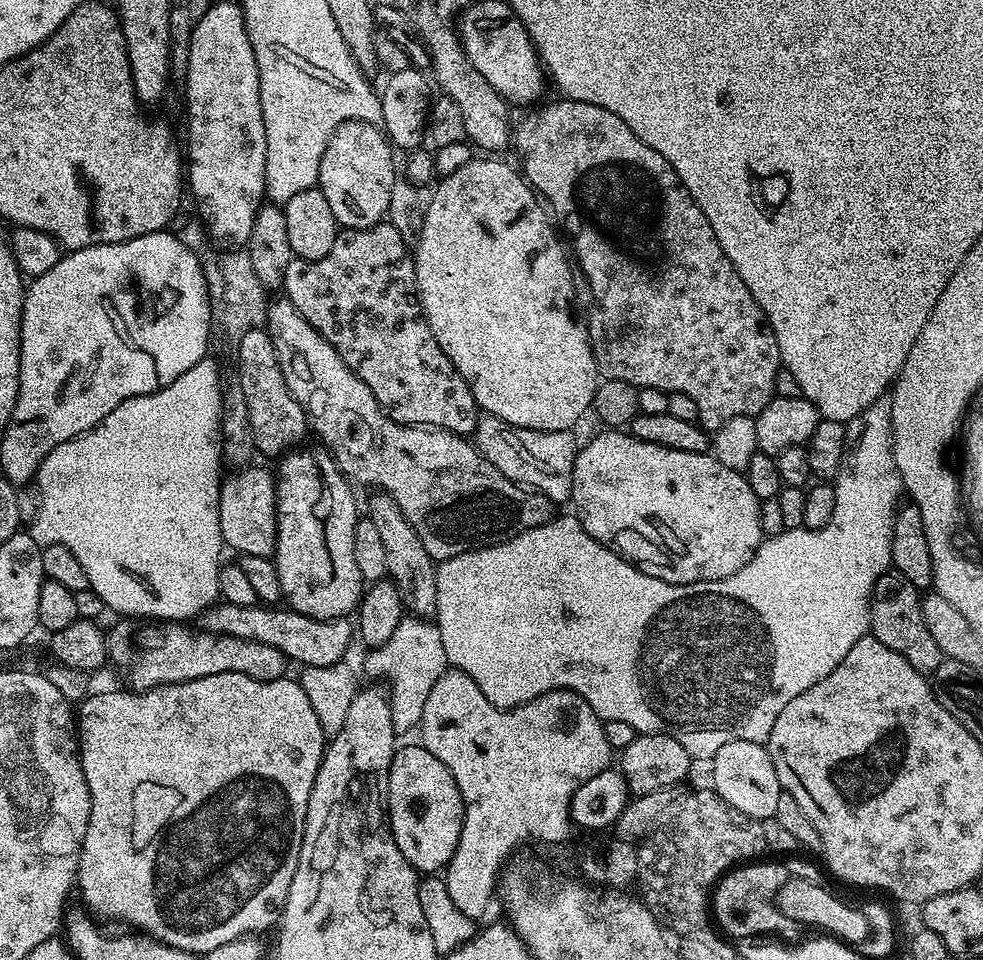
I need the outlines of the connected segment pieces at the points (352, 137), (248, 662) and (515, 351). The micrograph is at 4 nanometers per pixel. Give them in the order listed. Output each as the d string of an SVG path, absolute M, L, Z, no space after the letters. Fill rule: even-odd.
M347 120L338 126L338 130L334 130L326 146L326 154L322 154L318 187L322 194L326 194L326 202L330 202L330 210L334 210L334 218L341 229L369 228L387 217L391 190L398 179L398 171L391 160L392 150L393 145L387 135L366 120Z
M120 618L117 619L117 621L117 624L114 625L112 629L109 627L106 632L108 638L108 659L111 667L122 677L123 683L127 685L129 689L137 692L146 692L149 688L161 688L163 684L181 684L187 680L193 680L194 678L206 678L210 674L226 674L227 672L246 674L255 680L270 682L271 680L285 679L287 672L284 671L290 667L289 659L284 656L281 650L275 649L274 646L266 645L264 642L258 642L257 640L243 640L242 638L234 638L233 636L220 636L216 632L209 632L207 630L199 630L200 632L195 632L194 629L188 628L192 626L189 626L184 622L165 622L162 620L146 620L143 618Z
M473 158L470 162L466 162L466 166L454 170L454 174L443 177L435 185L433 201L430 202L430 208L426 211L420 241L414 246L416 290L420 294L420 306L424 309L424 316L428 320L428 325L438 346L442 346L446 358L454 362L458 374L462 374L462 378L470 386L476 399L477 409L481 413L497 416L502 418L502 422L510 422L519 428L542 430L543 432L567 432L575 429L574 426L579 422L580 415L584 411L587 413L591 409L592 399L596 393L598 373L596 359L592 353L590 332L585 325L583 328L572 317L572 272L574 276L574 268L570 263L569 253L566 248L566 253L564 253L564 248L560 245L560 240L556 237L551 222L548 221L549 213L541 197L515 167L512 169L506 161L500 159L504 158Z

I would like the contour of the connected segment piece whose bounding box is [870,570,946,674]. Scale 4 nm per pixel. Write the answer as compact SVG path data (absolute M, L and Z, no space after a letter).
M895 570L883 572L872 591L870 635L878 638L882 646L890 646L890 650L902 654L902 658L906 658L906 662L910 662L914 670L934 674L946 657L942 650L938 650L938 642L934 642L930 630L926 630L926 622L922 618L921 599L921 589L916 588L914 582L910 582L910 578Z

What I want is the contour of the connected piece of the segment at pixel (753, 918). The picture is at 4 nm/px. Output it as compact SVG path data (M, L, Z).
M745 862L727 872L716 881L710 897L710 911L715 923L728 936L735 938L760 938L763 932L777 932L784 942L801 939L801 925L780 912L776 905L776 895L790 878L790 871L784 864L760 864L764 862Z

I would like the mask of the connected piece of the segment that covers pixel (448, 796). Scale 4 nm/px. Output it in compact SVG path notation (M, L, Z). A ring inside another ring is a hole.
M401 747L392 760L388 779L388 825L392 828L394 842L398 842L398 850L402 850L417 873L436 874L448 867L450 858L454 858L454 850L458 850L458 838L464 825L464 803L450 770L446 770L430 750L415 747Z

